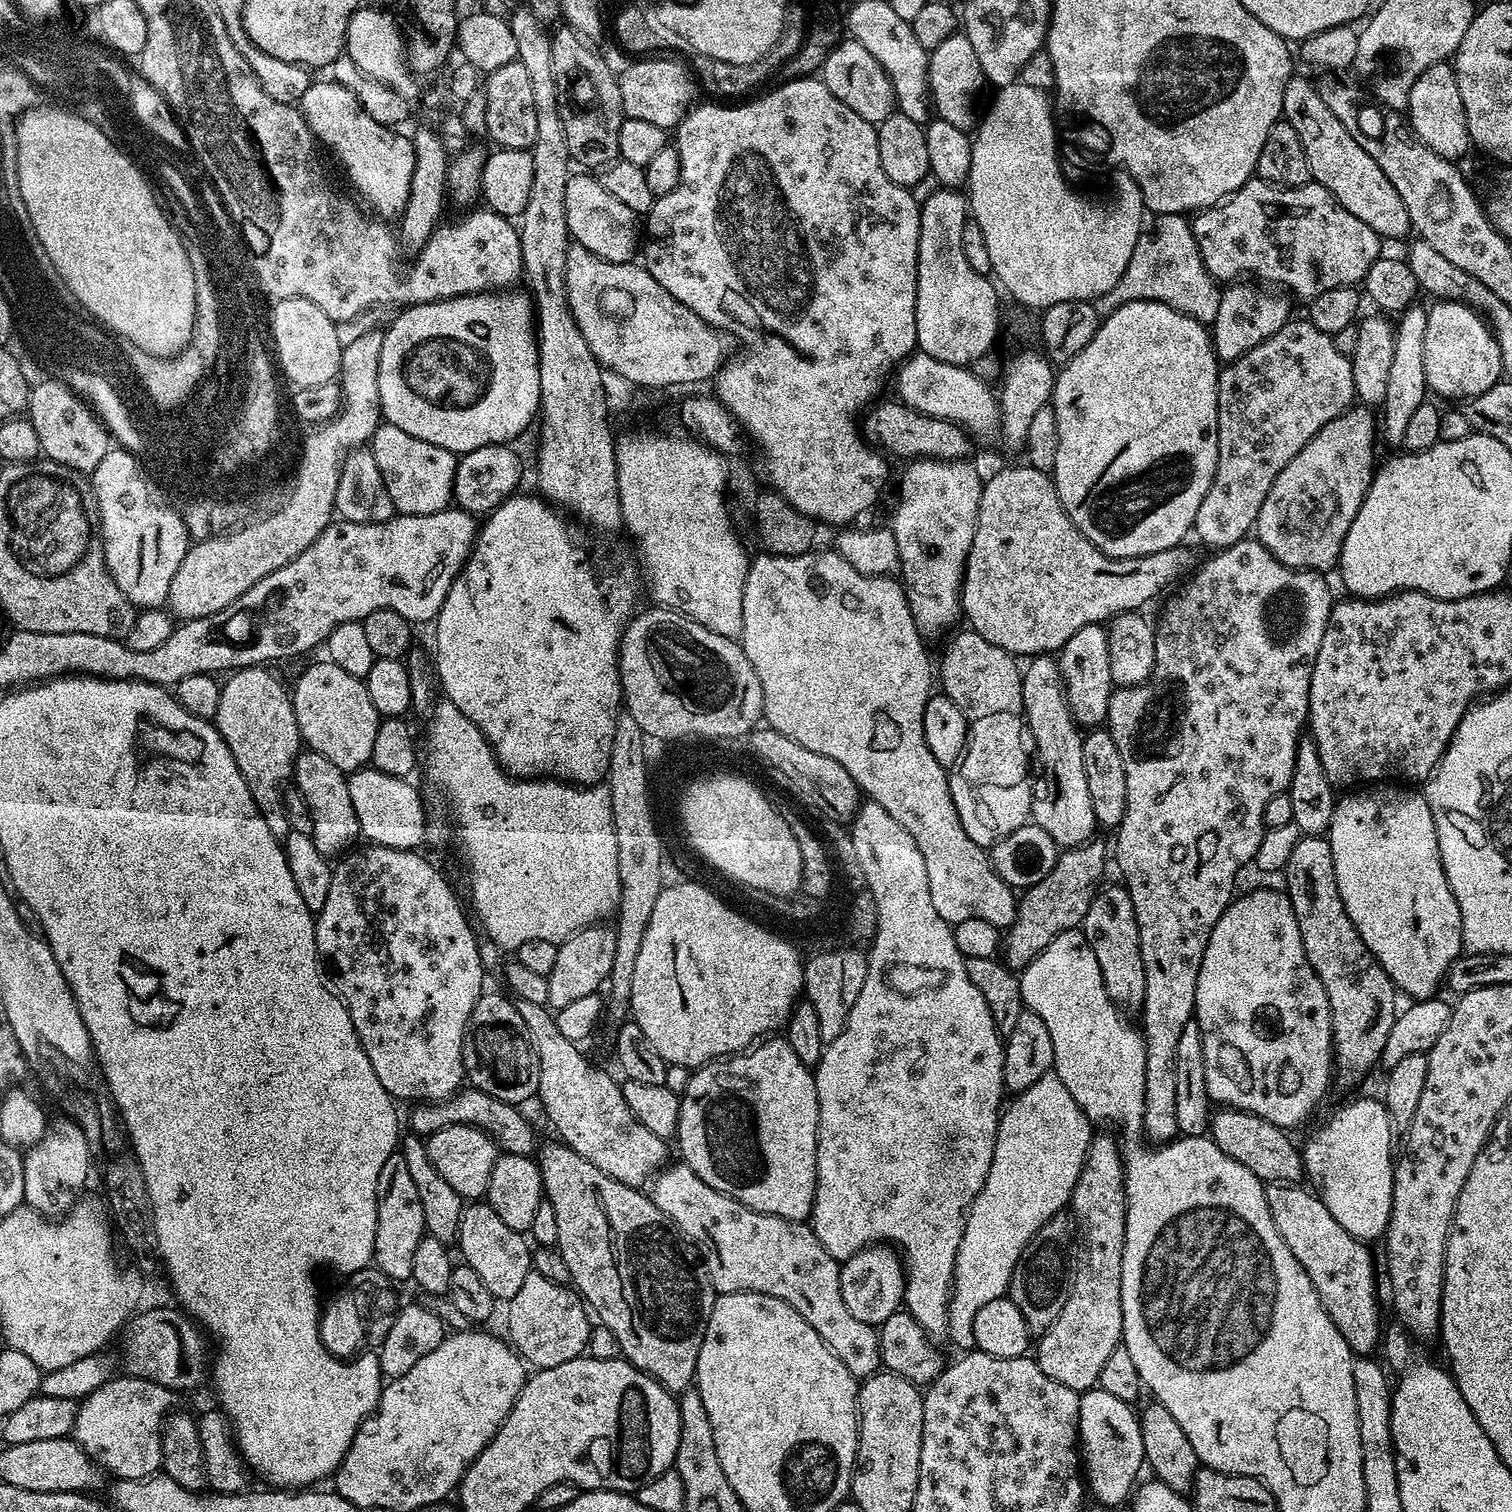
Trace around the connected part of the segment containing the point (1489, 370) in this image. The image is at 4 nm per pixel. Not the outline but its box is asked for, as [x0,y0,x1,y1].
[1426,300,1504,402]

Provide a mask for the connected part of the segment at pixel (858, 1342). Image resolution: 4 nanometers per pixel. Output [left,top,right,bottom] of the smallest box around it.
[650,1162,881,1382]

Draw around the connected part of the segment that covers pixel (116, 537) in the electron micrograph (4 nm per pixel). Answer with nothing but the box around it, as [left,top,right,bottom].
[90,447,190,609]

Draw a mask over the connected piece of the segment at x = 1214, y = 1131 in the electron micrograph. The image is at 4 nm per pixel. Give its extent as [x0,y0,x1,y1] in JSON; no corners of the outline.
[1210,1107,1304,1184]

